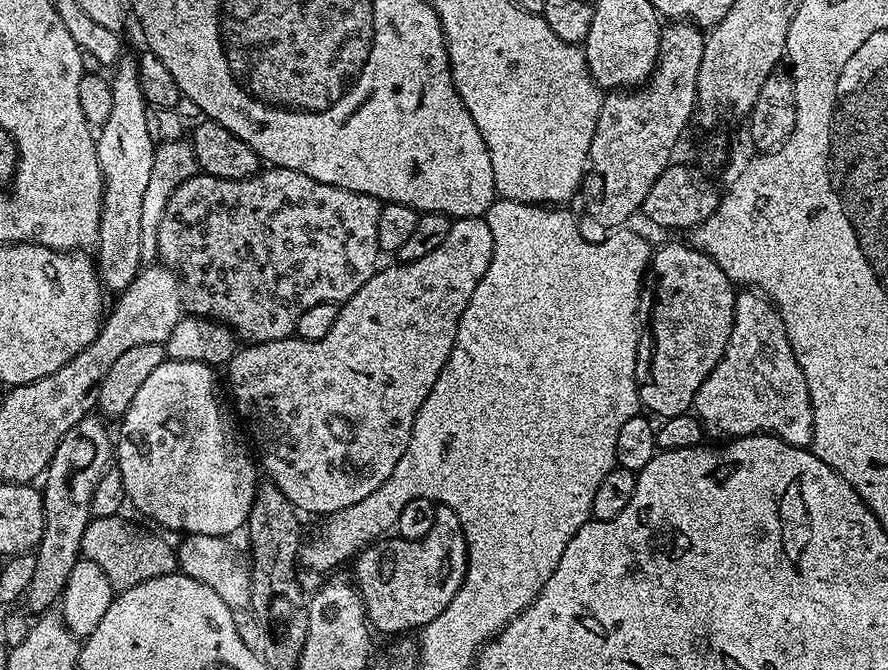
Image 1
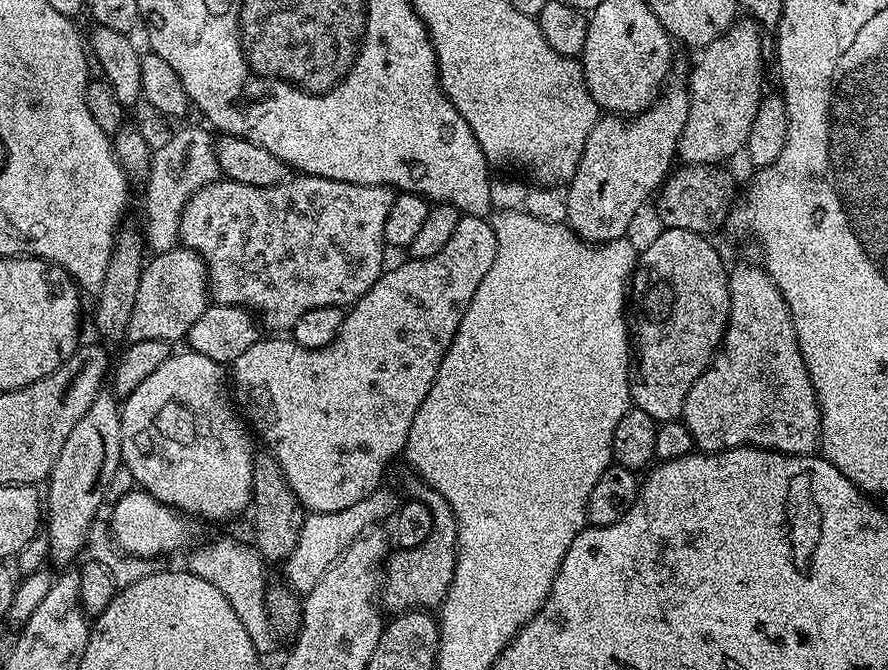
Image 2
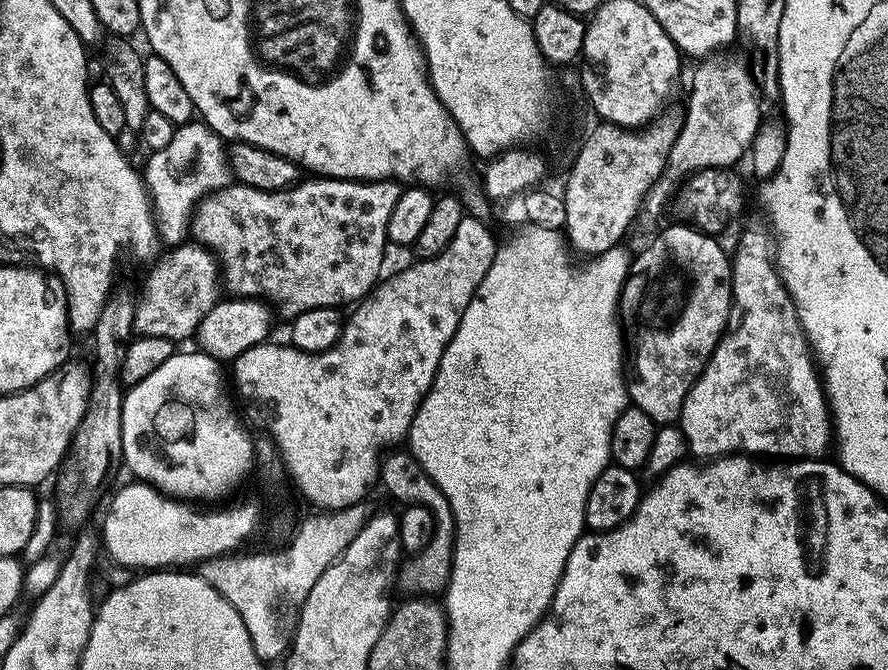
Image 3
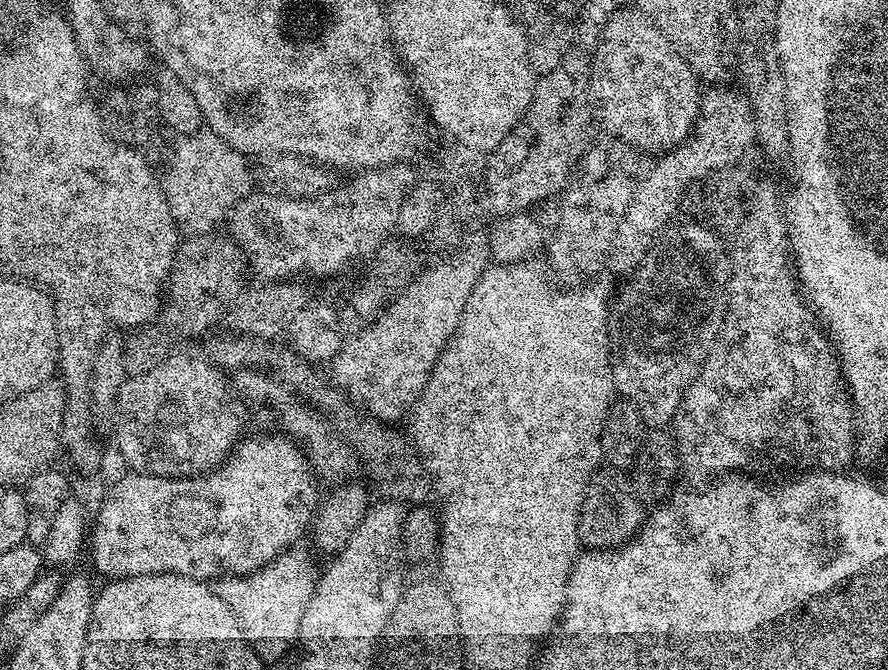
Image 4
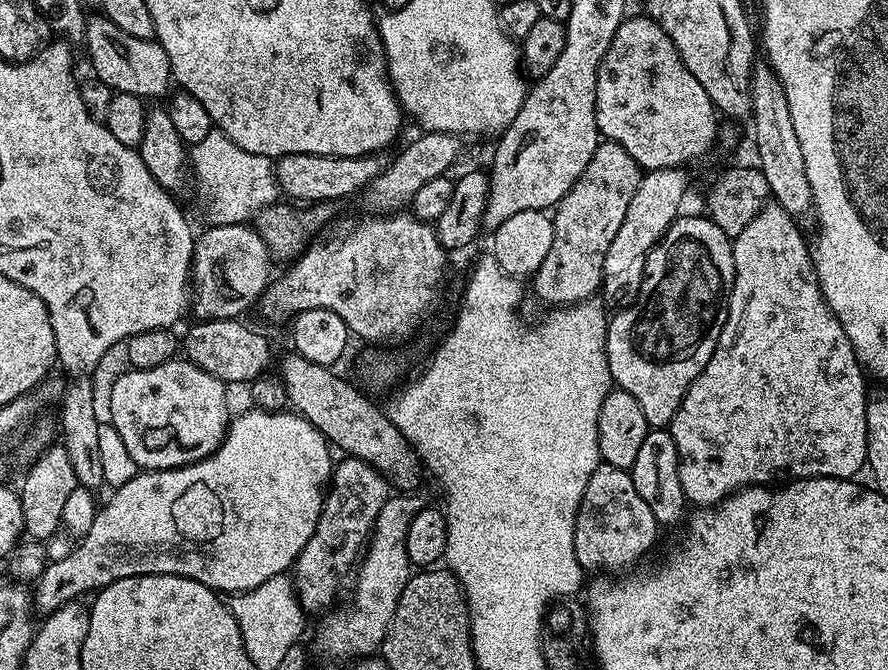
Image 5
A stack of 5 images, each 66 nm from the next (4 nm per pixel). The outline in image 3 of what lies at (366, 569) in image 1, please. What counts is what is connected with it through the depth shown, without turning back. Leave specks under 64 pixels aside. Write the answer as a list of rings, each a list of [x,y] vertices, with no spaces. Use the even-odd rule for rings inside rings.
[[[392,450],[383,457],[379,483],[384,483],[384,488],[396,500],[401,500],[401,505],[421,504],[426,506],[426,510],[430,510],[430,514],[434,514],[436,519],[436,529],[434,530],[434,538],[430,538],[430,546],[426,546],[420,552],[415,553],[411,557],[412,560],[412,584],[417,588],[420,594],[436,594],[439,590],[447,589],[448,581],[452,578],[452,546],[456,537],[456,527],[452,521],[452,511],[450,510],[450,502],[446,502],[446,498],[442,494],[442,490],[438,490],[438,486],[434,486],[434,482],[422,470],[420,463],[413,458],[412,453],[407,450]]]

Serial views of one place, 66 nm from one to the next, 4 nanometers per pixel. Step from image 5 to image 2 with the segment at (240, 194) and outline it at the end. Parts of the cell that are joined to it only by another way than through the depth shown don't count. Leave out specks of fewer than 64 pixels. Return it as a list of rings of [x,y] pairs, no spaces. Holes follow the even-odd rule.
[[[202,128],[177,129],[163,148],[153,151],[146,177],[144,208],[146,210],[146,230],[144,240],[151,253],[169,252],[177,247],[179,237],[180,212],[198,189],[204,188],[219,177],[215,141]]]

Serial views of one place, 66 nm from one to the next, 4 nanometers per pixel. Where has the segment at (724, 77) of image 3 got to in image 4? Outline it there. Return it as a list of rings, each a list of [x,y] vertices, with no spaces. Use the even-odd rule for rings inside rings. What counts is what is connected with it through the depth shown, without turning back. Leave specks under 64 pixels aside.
[[[712,86],[712,88],[703,93],[700,98],[700,116],[696,119],[694,134],[689,136],[684,143],[672,149],[671,152],[663,153],[660,160],[652,169],[645,171],[641,175],[636,189],[634,198],[630,198],[630,207],[627,208],[626,214],[622,217],[622,223],[618,225],[618,231],[614,233],[614,242],[612,248],[622,248],[622,254],[632,258],[642,254],[644,248],[651,250],[653,244],[660,239],[662,233],[673,223],[672,215],[680,208],[680,199],[684,196],[684,191],[688,187],[699,185],[701,180],[705,180],[714,170],[730,168],[741,163],[740,160],[748,152],[748,147],[753,147],[756,131],[754,130],[754,114],[748,105],[748,98],[743,91],[728,86]]]

